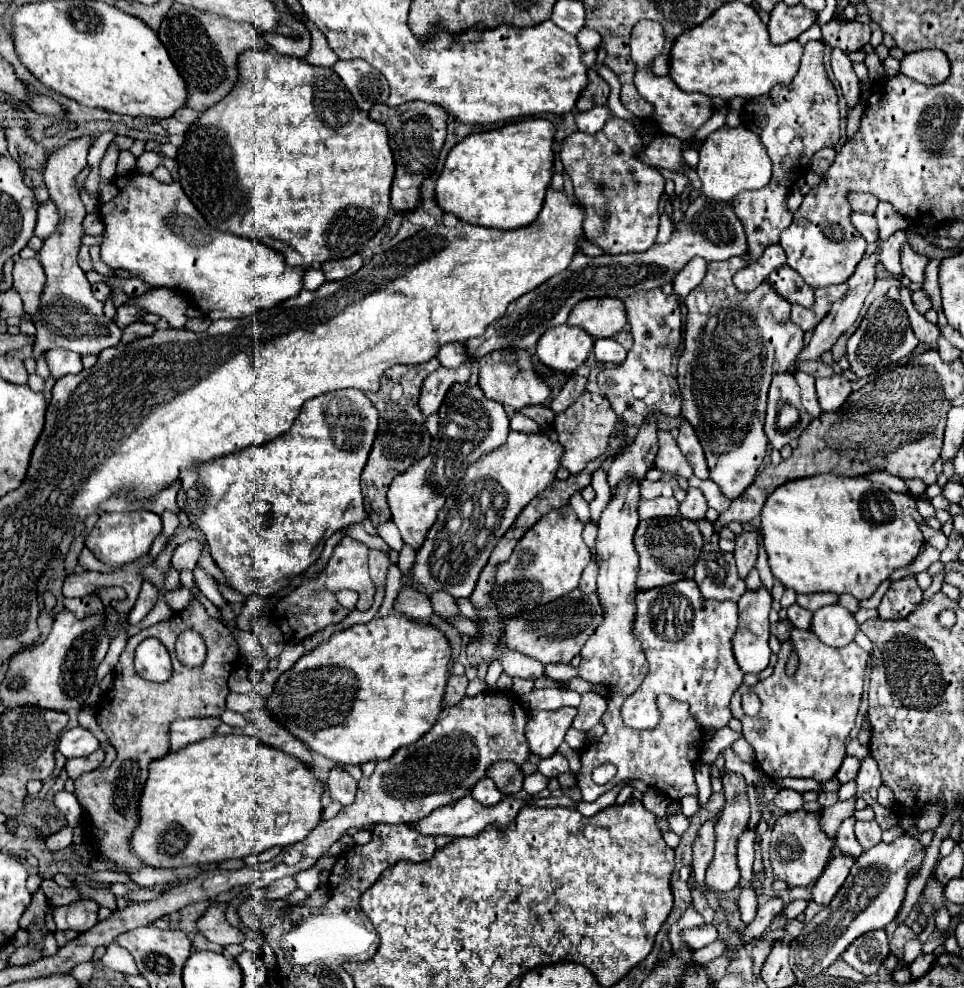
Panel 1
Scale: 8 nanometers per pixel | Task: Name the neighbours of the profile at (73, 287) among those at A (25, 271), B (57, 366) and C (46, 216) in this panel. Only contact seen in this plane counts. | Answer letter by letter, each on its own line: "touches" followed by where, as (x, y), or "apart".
A: touches (44, 274)
B: touches (66, 348)
C: touches (57, 222)

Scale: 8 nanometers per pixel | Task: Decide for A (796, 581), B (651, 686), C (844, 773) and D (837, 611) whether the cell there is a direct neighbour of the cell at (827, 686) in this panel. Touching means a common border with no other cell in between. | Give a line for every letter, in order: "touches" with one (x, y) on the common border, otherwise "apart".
A: apart
B: touches (731, 698)
C: touches (840, 765)
D: touches (826, 643)

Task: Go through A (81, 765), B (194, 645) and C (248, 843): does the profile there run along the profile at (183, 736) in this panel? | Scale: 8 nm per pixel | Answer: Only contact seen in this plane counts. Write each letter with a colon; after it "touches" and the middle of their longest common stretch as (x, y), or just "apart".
A: apart
B: apart
C: touches (192, 743)

